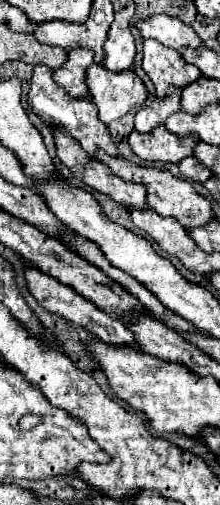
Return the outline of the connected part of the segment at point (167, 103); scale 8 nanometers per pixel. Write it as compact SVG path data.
M168 90L166 98L156 98L152 104L136 112L136 130L146 134L166 122L166 118L180 110L180 90Z

